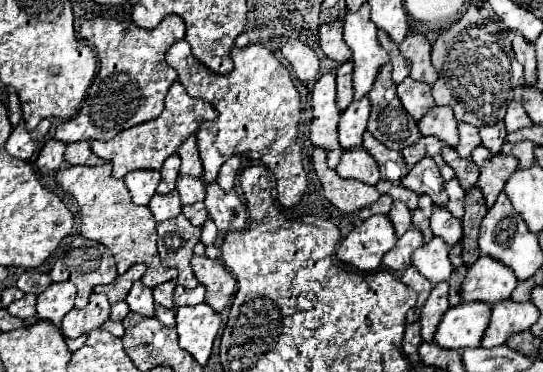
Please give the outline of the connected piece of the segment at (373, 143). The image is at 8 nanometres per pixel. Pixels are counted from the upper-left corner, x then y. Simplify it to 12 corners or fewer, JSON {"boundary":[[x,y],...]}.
{"boundary":[[364,133],[362,147],[376,159],[386,161],[402,161],[398,151],[386,149],[374,135]]}

